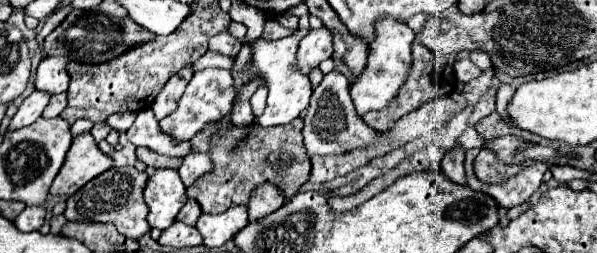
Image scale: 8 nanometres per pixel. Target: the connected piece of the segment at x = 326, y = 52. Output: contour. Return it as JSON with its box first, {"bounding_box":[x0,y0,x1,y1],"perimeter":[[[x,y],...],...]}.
{"bounding_box":[297,26,333,72],"perimeter":[[[321,26],[319,30],[311,30],[299,44],[297,60],[303,72],[311,72],[311,68],[319,66],[321,60],[333,56],[333,32],[327,26]]]}

